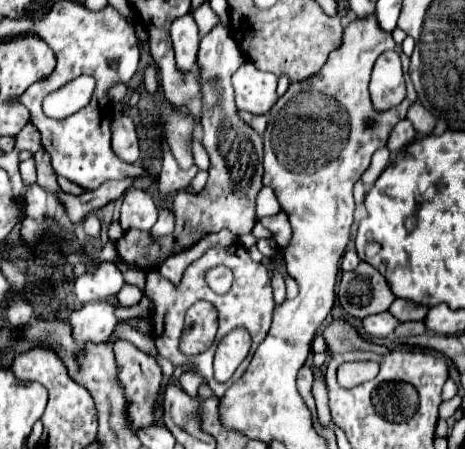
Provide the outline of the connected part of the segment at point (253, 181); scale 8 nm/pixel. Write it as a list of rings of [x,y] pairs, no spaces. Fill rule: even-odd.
[[[226,25],[214,27],[206,37],[200,39],[200,51],[198,51],[198,69],[202,83],[200,123],[204,129],[202,145],[210,157],[206,187],[200,191],[200,195],[196,193],[196,197],[178,197],[176,193],[172,205],[176,217],[176,229],[172,235],[152,241],[150,233],[136,233],[136,229],[130,229],[118,241],[118,255],[124,261],[140,269],[154,269],[166,257],[190,249],[202,233],[216,233],[220,229],[230,229],[236,235],[244,235],[250,233],[250,229],[254,227],[256,223],[254,207],[256,207],[256,195],[262,189],[264,167],[262,167],[262,137],[252,127],[248,127],[246,121],[240,121],[238,109],[234,105],[232,75],[244,61],[246,61],[244,53],[240,51],[238,41],[230,37],[230,29]]]

